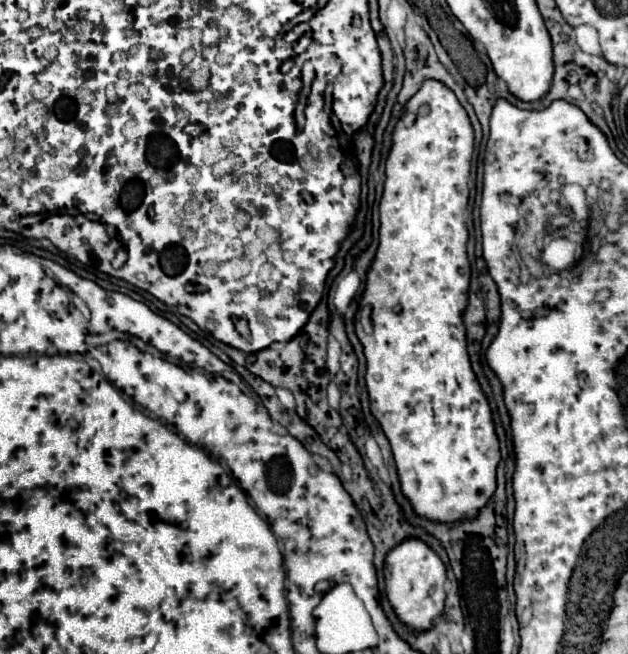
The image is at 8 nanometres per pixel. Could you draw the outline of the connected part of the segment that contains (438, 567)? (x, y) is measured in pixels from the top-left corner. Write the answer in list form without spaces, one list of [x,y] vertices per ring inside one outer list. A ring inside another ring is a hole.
[[[405,540],[385,558],[385,590],[397,618],[413,632],[427,632],[445,606],[445,566],[441,558],[419,540]]]

